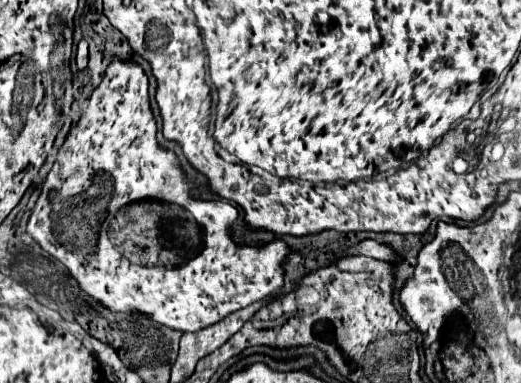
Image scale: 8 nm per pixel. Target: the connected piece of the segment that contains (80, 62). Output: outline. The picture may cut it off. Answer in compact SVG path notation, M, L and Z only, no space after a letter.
M80 40L78 50L76 50L76 66L78 66L78 70L84 70L86 64L88 64L88 44L86 44L86 40Z

